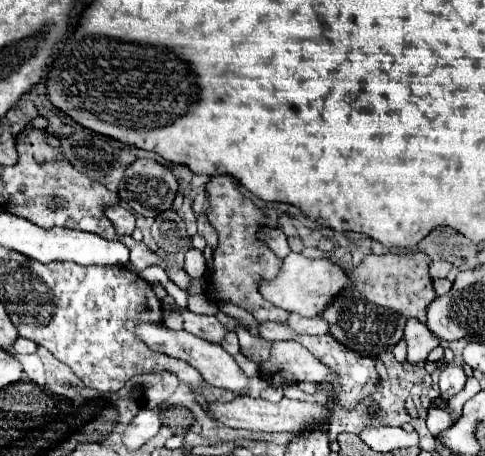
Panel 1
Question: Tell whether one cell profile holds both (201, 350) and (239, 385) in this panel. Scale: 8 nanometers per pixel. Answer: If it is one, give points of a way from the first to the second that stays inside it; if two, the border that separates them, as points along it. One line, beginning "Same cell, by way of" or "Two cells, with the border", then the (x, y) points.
Same cell, by way of (221, 364)

